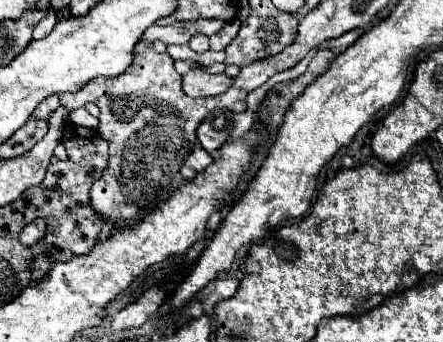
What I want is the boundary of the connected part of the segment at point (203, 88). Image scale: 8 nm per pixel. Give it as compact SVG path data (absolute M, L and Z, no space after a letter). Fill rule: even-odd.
M198 63L195 67L183 75L183 93L189 97L213 97L223 93L231 85L231 77L225 73L221 75L209 75L199 68Z

